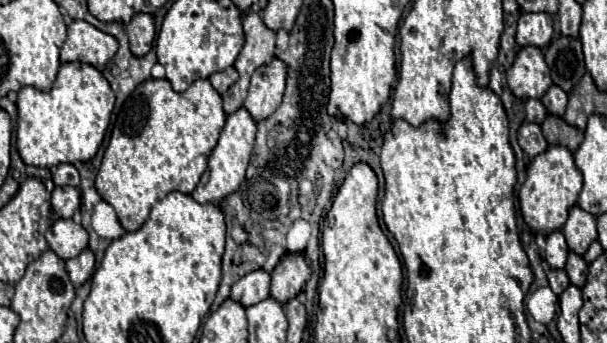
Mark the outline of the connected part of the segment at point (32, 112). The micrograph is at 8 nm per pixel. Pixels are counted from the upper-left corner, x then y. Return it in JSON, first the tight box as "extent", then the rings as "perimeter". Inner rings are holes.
{"extent":[17,62,115,168],"perimeter":[[[81,62],[61,64],[57,80],[49,92],[31,86],[21,88],[17,94],[17,150],[21,160],[39,168],[91,160],[105,138],[113,104],[115,92],[103,74]]]}

